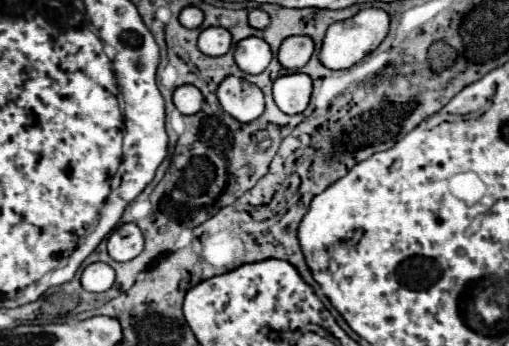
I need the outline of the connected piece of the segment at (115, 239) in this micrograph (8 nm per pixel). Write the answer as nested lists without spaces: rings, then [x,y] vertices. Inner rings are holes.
[[[135,223],[119,225],[107,239],[109,255],[115,261],[131,261],[143,251],[143,233]]]

